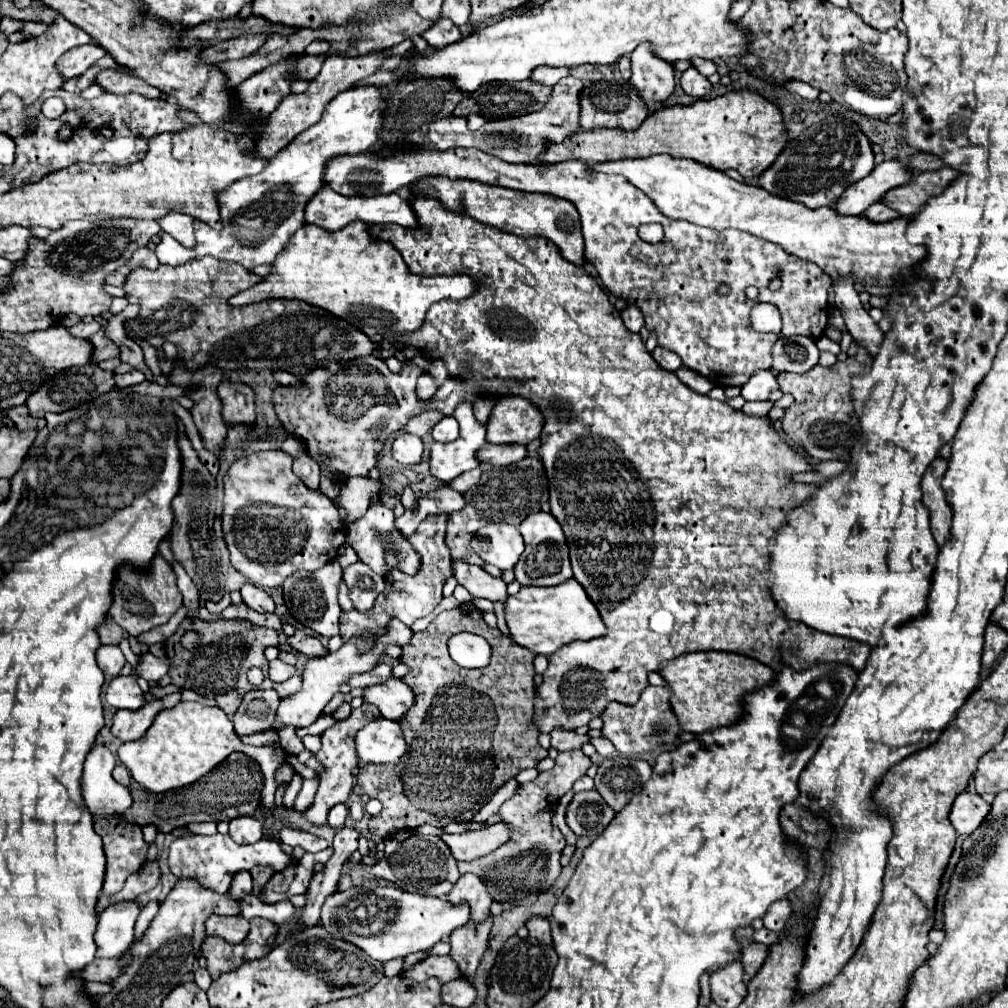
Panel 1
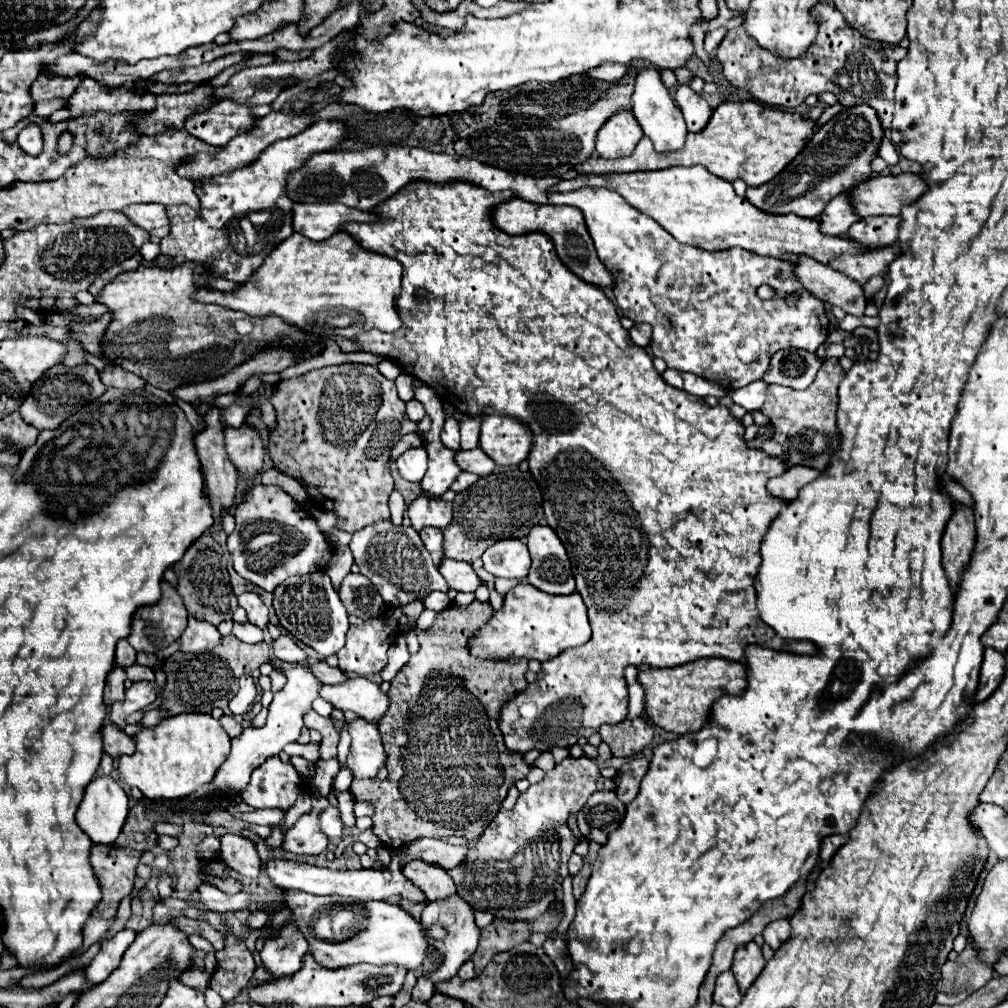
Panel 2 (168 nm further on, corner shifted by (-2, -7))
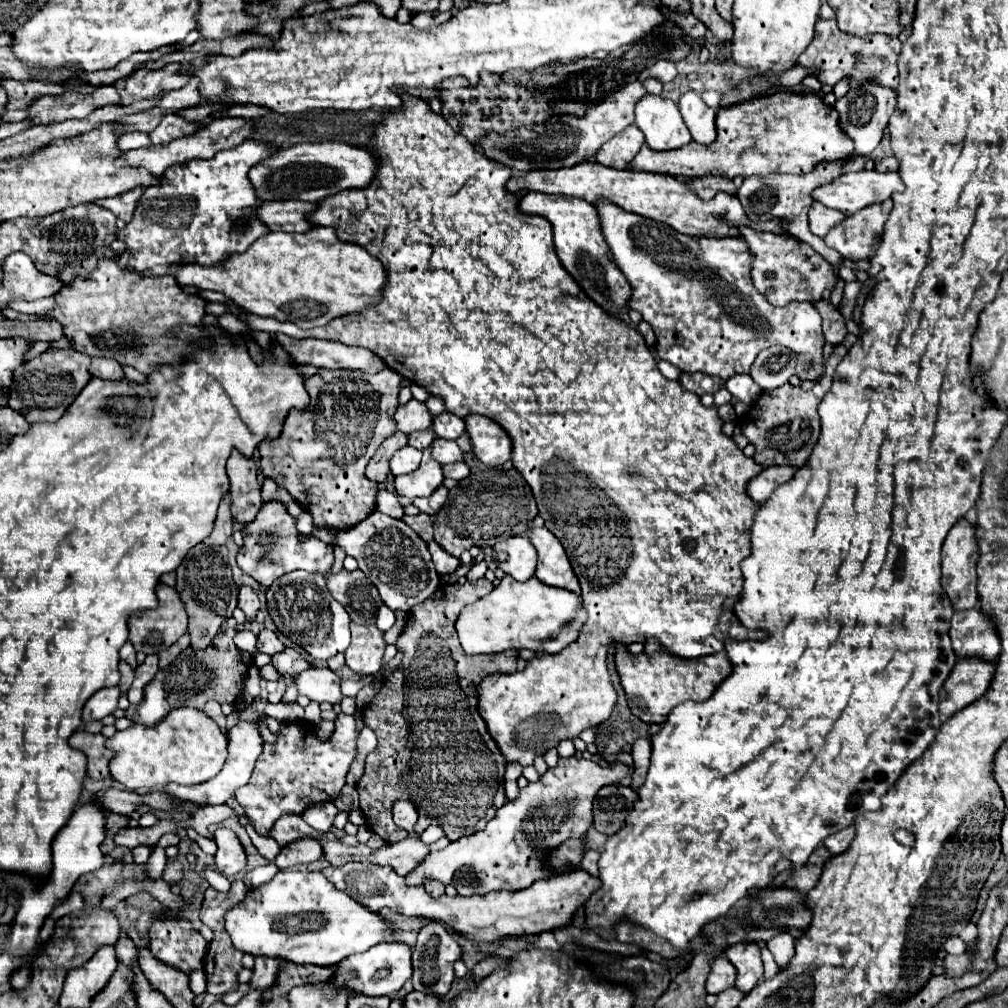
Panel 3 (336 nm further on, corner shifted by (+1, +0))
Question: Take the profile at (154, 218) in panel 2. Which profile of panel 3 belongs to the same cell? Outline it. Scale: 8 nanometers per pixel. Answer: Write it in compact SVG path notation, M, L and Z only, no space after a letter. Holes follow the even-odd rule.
M133 189L131 193L125 193L125 195L119 195L119 197L113 197L113 199L103 199L103 201L97 201L97 203L101 207L109 209L111 213L115 213L123 223L129 223L133 219L133 213L135 213L135 207L139 205L141 195L143 195L141 189Z

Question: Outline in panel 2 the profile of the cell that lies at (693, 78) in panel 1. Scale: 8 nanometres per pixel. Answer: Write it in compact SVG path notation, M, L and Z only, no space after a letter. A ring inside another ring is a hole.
M678 86L674 100L684 114L684 120L688 124L690 132L700 132L708 124L708 120L712 116L712 108L690 86Z

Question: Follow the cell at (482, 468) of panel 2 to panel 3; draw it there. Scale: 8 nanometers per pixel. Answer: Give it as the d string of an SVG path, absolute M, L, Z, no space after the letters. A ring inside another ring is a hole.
M439 437L433 439L431 447L433 447L435 459L437 459L441 465L445 465L445 463L457 463L457 461L465 461L465 463L467 463L469 459L475 457L473 453L463 453L455 441L439 439Z

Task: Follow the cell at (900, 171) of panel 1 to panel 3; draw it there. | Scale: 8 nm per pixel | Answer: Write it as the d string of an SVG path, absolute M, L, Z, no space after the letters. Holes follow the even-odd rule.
M815 201L809 209L809 229L819 237L825 237L827 231L833 229L835 225L839 225L843 219L845 219L845 215L841 211L829 209L819 201Z

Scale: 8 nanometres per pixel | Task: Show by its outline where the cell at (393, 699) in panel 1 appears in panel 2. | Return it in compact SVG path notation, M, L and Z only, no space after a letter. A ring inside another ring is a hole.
M348 678L342 684L322 686L320 698L332 704L332 708L346 712L352 710L368 722L380 720L388 710L388 696L380 692L378 684L368 678Z

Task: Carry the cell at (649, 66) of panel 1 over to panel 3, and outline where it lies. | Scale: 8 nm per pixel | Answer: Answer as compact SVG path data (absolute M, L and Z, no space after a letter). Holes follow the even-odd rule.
M645 95L635 105L635 125L645 133L645 141L653 151L683 147L691 141L689 129L671 99Z

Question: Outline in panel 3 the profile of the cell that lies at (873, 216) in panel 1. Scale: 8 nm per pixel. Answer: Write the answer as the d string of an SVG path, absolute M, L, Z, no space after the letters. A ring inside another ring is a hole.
M875 203L839 223L825 235L825 243L839 251L845 259L871 259L881 245L883 225L891 213L893 203Z

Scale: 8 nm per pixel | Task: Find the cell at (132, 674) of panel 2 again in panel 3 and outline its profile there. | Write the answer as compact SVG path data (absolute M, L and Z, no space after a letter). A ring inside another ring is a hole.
M125 661L119 663L119 669L121 669L121 681L119 681L119 687L121 687L121 693L127 691L135 679L135 669L131 665L127 665Z

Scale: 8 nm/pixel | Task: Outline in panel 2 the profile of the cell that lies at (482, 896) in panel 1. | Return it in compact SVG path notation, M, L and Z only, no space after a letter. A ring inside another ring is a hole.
M450 896L446 900L438 900L438 902L428 902L424 912L422 912L422 918L420 918L420 924L422 928L430 928L432 924L438 924L442 928L446 928L446 936L442 940L430 940L430 948L428 948L428 954L426 954L426 960L422 962L422 976L428 978L434 986L440 984L440 982L446 982L450 978L456 976L458 968L470 960L470 956L476 952L476 946L478 946L478 938L480 938L480 928L476 926L474 922L474 916L472 916L472 908L458 896Z

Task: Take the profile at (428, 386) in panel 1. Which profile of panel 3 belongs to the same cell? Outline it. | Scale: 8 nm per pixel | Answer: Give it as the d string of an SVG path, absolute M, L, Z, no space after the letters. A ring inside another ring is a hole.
M411 399L405 405L399 405L395 419L397 419L397 429L407 435L413 431L425 429L431 423L431 415L429 415L425 403L421 403L417 399Z

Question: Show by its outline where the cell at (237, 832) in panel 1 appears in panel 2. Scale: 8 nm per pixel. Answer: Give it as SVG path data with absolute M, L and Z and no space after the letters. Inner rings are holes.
M224 834L220 848L220 858L240 876L256 878L260 872L260 858L256 844L240 834Z

